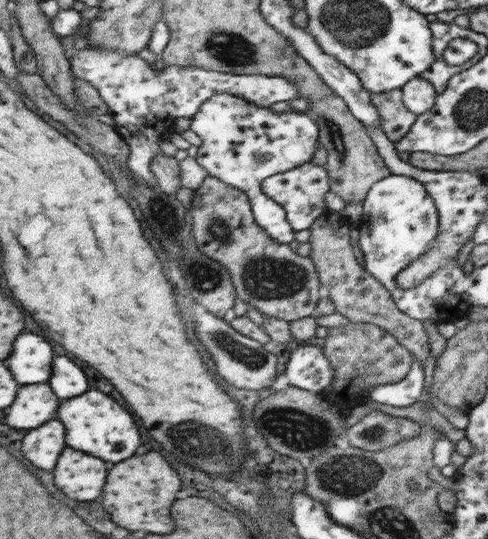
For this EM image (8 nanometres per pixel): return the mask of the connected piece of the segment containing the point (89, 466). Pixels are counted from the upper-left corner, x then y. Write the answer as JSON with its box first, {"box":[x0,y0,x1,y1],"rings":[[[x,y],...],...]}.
{"box":[54,447,114,501],"rings":[[[68,447],[68,455],[60,459],[60,471],[54,471],[56,485],[70,499],[92,501],[102,495],[108,471],[112,467],[114,463]]]}

